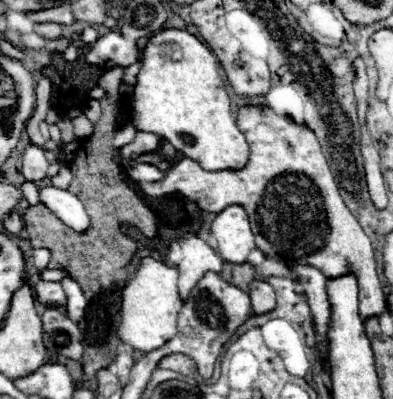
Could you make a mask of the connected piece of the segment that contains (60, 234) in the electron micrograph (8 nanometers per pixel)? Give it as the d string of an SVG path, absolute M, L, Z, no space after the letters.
M112 68L108 72L102 74L102 78L98 80L98 86L104 88L106 96L100 98L100 106L102 106L102 118L98 120L96 128L94 128L94 134L90 136L90 140L82 140L80 146L76 150L76 156L70 164L70 170L74 174L72 178L72 194L76 194L82 202L84 202L84 208L88 210L88 216L92 218L90 222L90 228L84 232L84 234L74 234L70 228L66 228L52 212L48 212L48 208L44 204L36 204L36 206L30 206L24 214L24 224L28 228L28 238L30 238L30 244L34 248L46 248L50 250L52 258L50 258L50 266L62 266L66 268L70 274L74 270L74 276L76 276L76 282L80 284L86 300L88 300L88 310L86 310L86 316L84 320L78 324L82 334L84 334L84 356L82 356L82 366L84 366L84 372L86 374L96 374L100 368L108 366L114 358L114 352L116 352L116 346L118 346L118 336L116 336L116 328L120 324L120 302L122 302L122 288L126 284L126 272L124 268L130 264L132 256L136 254L138 250L138 244L132 240L132 238L126 238L124 234L124 224L132 224L136 228L140 228L140 232L146 236L146 238L154 238L158 234L156 230L156 216L152 210L148 210L148 206L138 198L138 194L124 184L122 176L118 174L118 162L114 158L114 146L112 146L112 134L114 130L120 126L118 122L118 116L128 116L130 112L130 102L126 100L126 96L120 94L120 84L122 84L122 74L124 74L124 68Z

